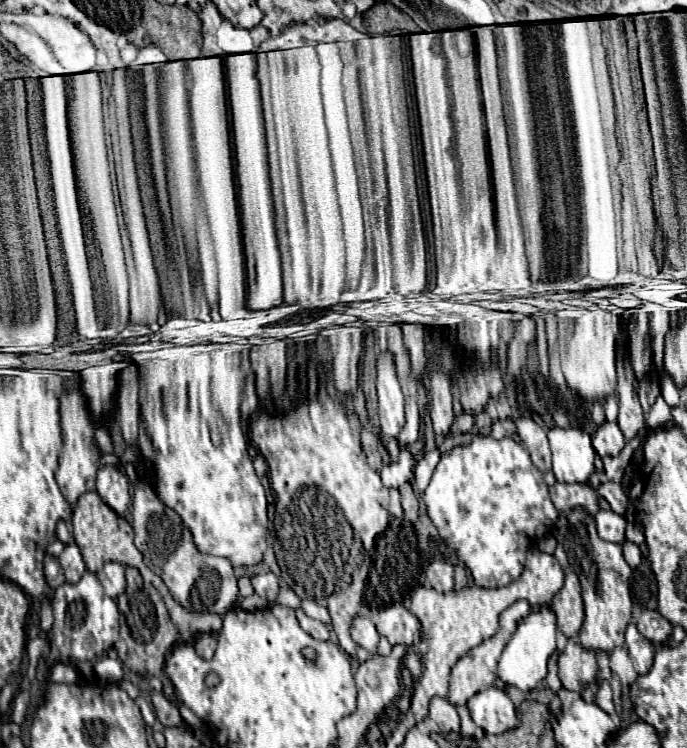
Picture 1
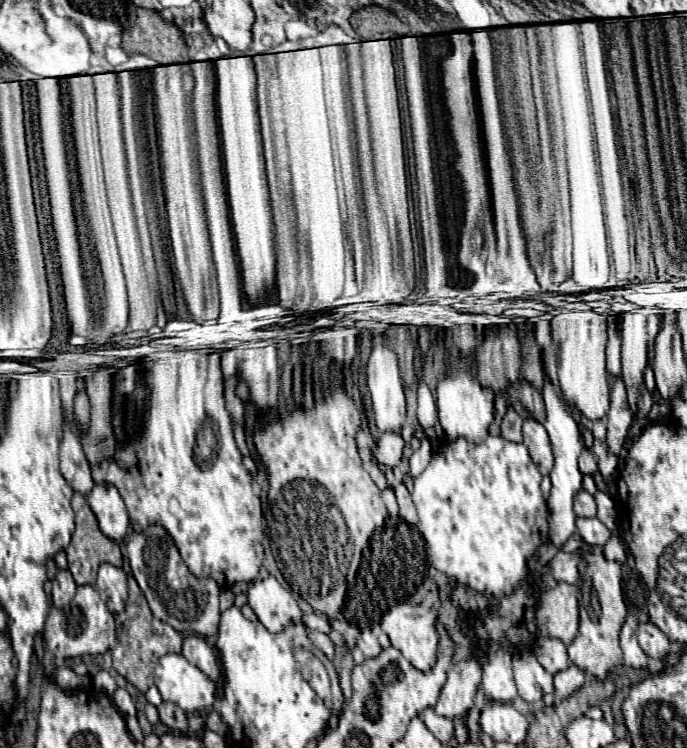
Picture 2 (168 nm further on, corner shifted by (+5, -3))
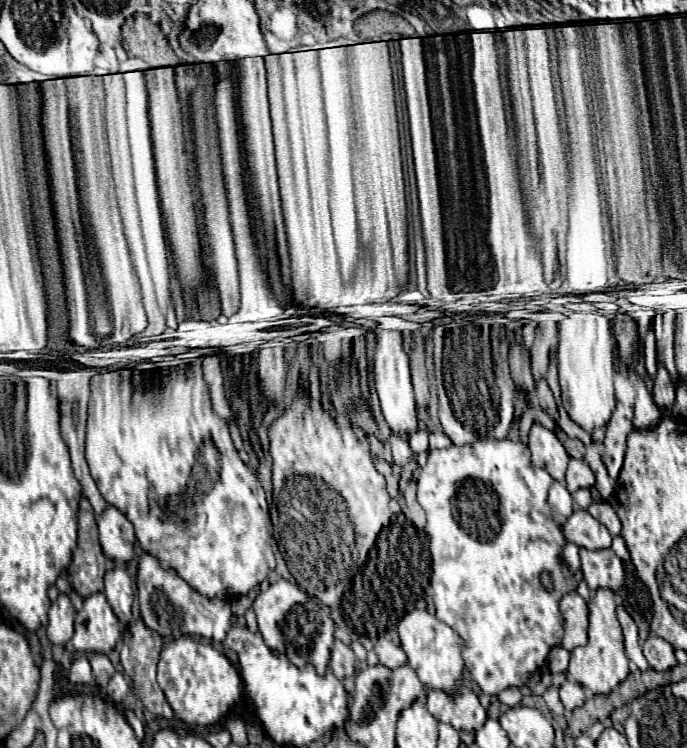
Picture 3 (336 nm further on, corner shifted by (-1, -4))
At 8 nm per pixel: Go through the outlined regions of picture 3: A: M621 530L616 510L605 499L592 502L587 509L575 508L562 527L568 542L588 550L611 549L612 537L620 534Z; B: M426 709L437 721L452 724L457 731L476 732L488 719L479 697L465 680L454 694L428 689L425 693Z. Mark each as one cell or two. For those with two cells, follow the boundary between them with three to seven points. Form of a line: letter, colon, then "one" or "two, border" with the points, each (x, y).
A: two, border (585, 510), (594, 516), (612, 536)
B: one

